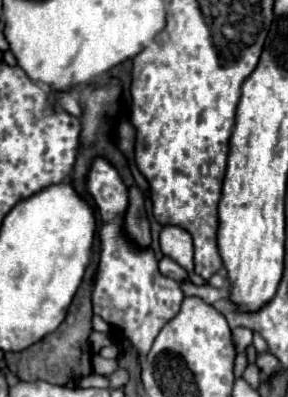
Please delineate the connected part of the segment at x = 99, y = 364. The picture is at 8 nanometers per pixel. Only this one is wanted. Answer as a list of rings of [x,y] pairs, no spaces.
[[[98,354],[93,357],[94,372],[101,375],[111,375],[118,368],[118,359],[104,359]]]

